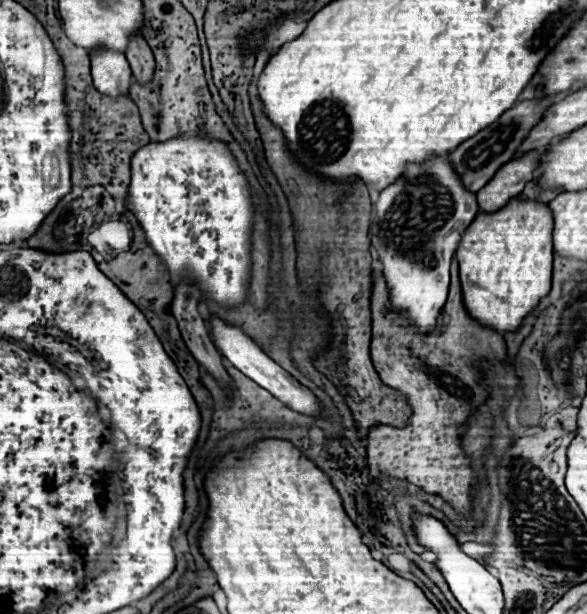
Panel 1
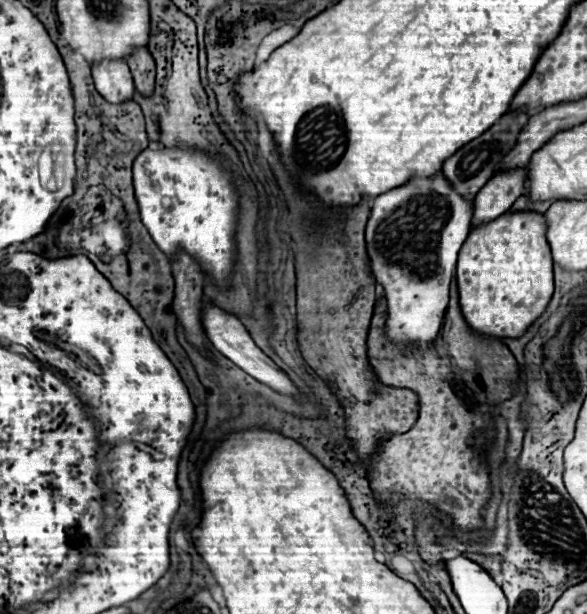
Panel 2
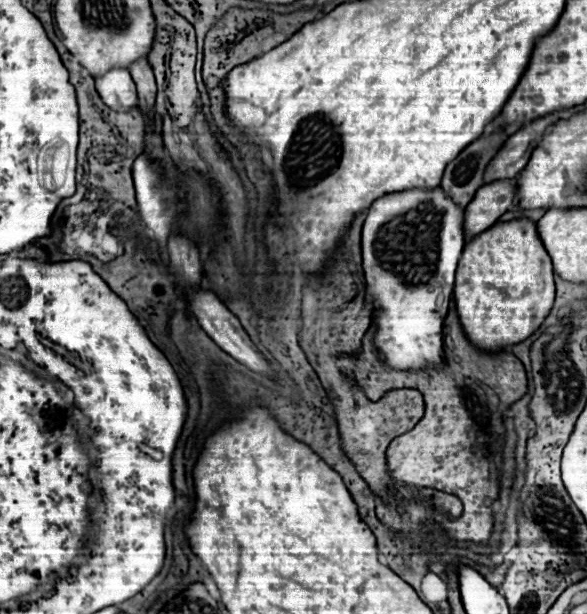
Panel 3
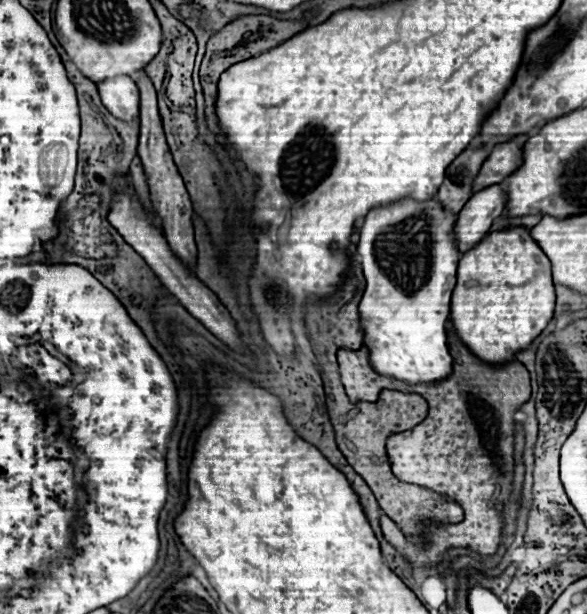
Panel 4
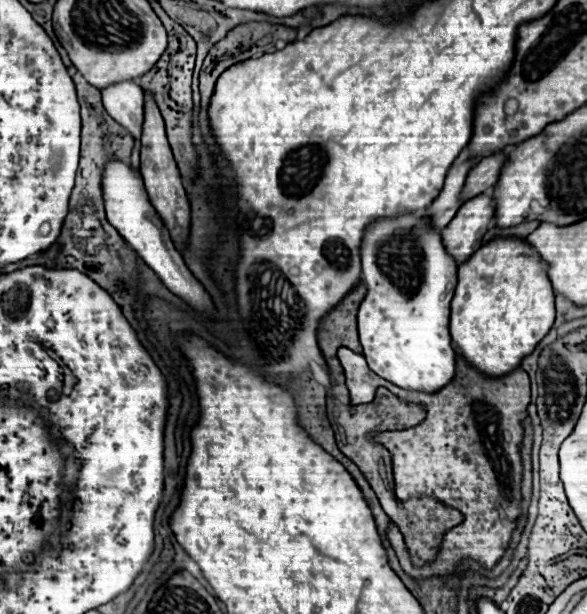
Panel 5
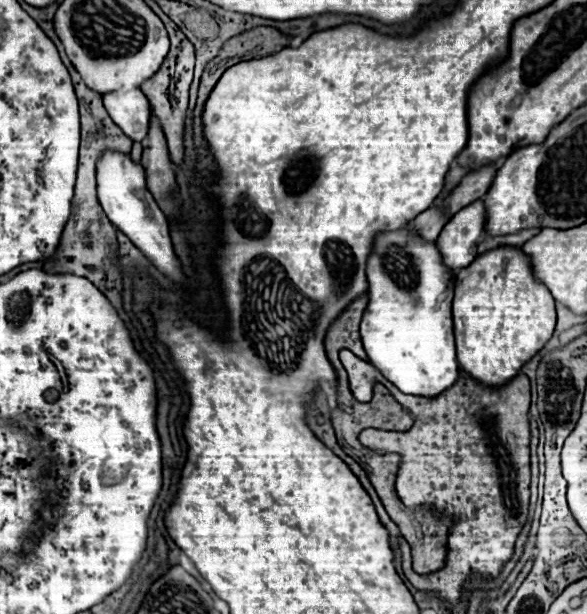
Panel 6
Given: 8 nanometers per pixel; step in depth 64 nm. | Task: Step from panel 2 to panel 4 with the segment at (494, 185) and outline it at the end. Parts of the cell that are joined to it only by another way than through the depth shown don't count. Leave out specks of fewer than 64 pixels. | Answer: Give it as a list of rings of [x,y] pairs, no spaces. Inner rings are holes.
[[[488,186],[488,190],[476,192],[464,210],[460,210],[456,218],[456,244],[464,254],[472,250],[490,230],[492,220],[502,216],[506,206],[506,192],[500,186]]]

